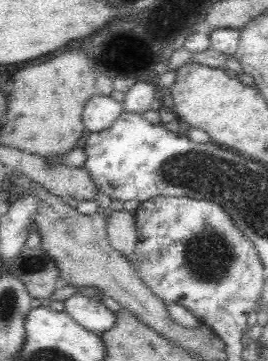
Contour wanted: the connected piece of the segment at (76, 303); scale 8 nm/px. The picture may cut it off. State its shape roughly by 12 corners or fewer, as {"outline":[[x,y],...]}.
{"outline":[[80,291],[64,312],[95,334],[115,323],[114,312]]}

